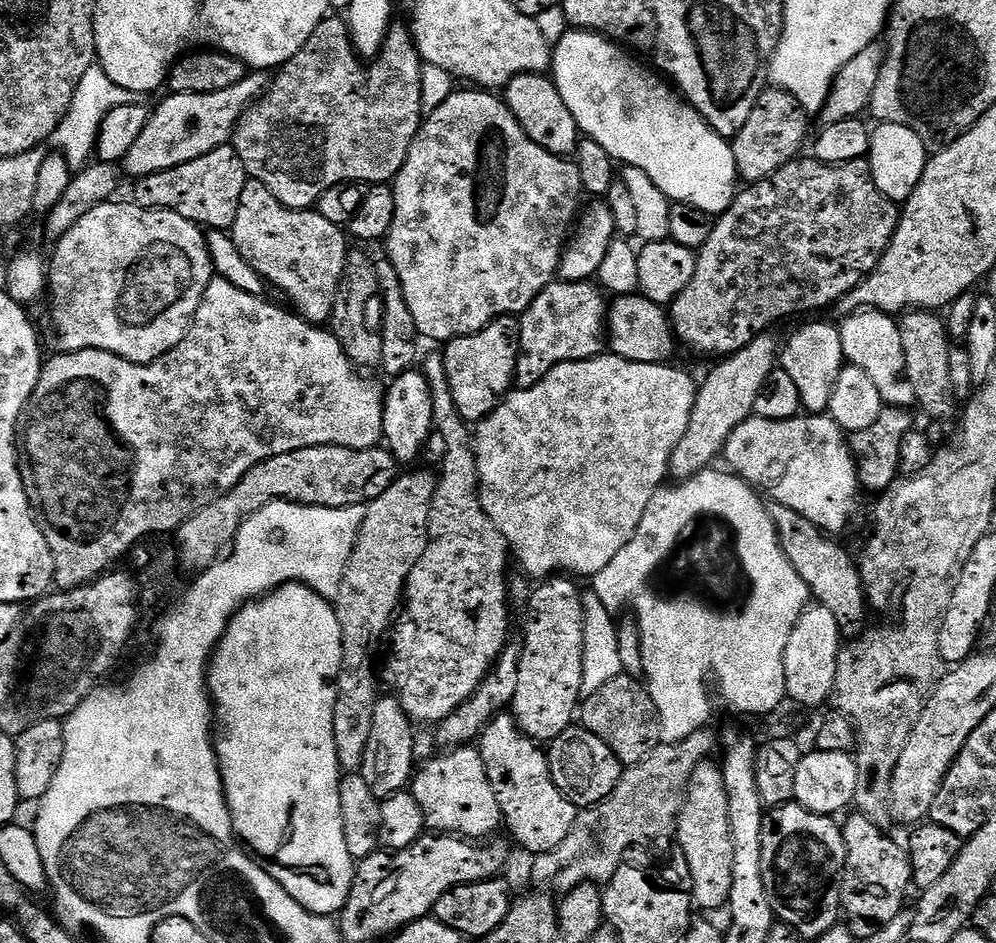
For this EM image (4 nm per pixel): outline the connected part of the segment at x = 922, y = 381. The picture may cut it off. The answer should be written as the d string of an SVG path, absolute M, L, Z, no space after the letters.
M909 310L899 317L902 351L906 353L906 374L910 378L910 386L914 386L916 404L924 407L924 412L928 415L926 417L955 417L958 412L958 401L954 394L954 385L950 383L948 326L941 317L939 320L936 316L939 315L932 310Z

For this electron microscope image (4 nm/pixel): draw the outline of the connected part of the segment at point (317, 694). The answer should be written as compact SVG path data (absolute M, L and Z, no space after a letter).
M284 584L266 596L248 601L236 613L235 618L229 622L220 645L212 655L212 663L208 671L208 690L214 705L214 720L219 728L214 736L216 757L220 763L224 796L228 800L236 839L241 845L251 849L251 859L265 868L270 878L280 883L282 890L286 890L286 894L290 894L294 902L298 902L308 912L331 917L335 917L346 906L352 880L356 877L352 855L350 850L346 850L346 834L342 830L342 798L340 797L342 769L334 746L334 702L336 683L340 681L342 670L343 649L342 626L338 626L338 614L333 601L322 598L313 588L307 588L305 584Z

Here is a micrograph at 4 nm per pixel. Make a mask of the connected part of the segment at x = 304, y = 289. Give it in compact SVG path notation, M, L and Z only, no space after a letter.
M249 179L230 235L238 254L258 270L265 282L271 287L273 284L309 324L324 326L331 321L350 251L349 237L341 225L326 222L319 210L282 206L262 182Z

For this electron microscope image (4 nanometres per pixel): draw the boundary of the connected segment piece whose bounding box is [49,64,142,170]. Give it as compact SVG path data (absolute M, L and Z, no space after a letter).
M98 64L92 65L90 70L86 70L86 74L82 76L82 82L78 84L71 106L69 106L67 114L63 118L63 122L59 124L56 132L51 135L49 143L52 146L56 145L60 147L57 149L60 149L63 155L68 158L68 164L71 165L74 170L81 169L91 161L95 153L98 130L101 129L102 121L104 121L104 118L106 118L110 110L114 110L118 106L138 104L141 103L141 100L141 93L123 90L122 86L118 86L117 83L110 80L110 76L106 74L104 68L101 68Z

